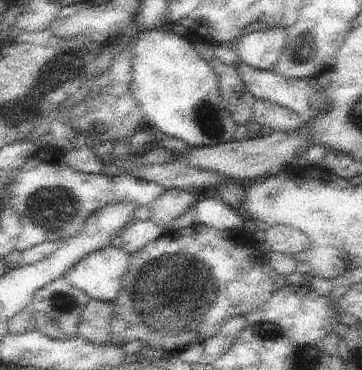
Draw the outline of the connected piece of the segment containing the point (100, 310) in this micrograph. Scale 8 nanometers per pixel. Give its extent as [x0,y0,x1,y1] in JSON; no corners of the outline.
[78,298,114,346]

